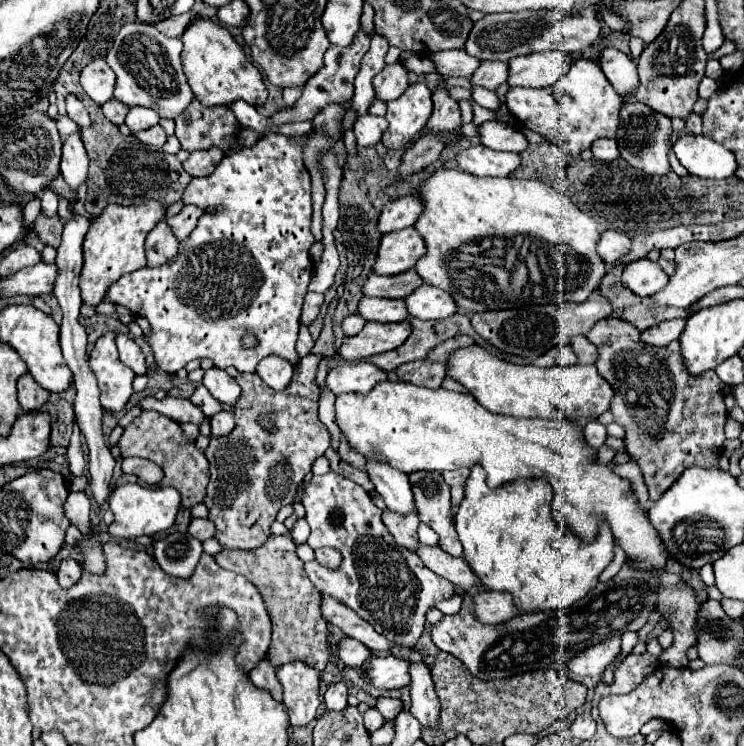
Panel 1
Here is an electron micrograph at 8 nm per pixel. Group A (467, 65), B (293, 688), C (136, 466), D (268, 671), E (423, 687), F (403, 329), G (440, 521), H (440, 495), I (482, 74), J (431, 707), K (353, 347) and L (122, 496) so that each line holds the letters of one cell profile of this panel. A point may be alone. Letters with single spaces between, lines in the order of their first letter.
A
B
C
D
E J
F K
G H
I
L

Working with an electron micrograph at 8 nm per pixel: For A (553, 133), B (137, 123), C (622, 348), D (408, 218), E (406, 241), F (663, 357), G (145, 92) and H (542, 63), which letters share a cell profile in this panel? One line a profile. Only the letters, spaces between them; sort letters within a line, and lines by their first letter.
A
B
C F
D
E
G
H

